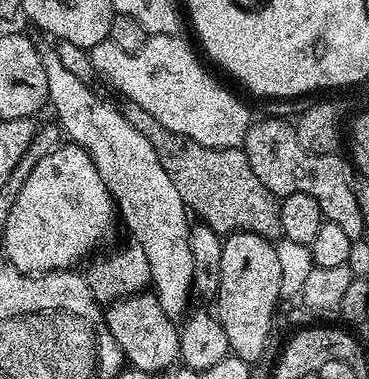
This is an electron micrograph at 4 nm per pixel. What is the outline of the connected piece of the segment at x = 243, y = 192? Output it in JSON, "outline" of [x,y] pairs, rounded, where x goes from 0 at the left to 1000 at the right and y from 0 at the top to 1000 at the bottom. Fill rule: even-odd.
{"outline":[[[347,274],[339,296],[360,335],[415,377],[415,398],[425,398],[425,420],[436,420],[447,462],[469,472],[469,493],[491,504],[491,525],[537,580],[599,620],[694,615],[726,631],[759,623],[756,530],[715,493],[707,472],[686,462],[686,441],[675,441],[675,420],[656,391],[561,393],[501,356],[458,346],[458,335],[436,335],[393,282]]]}

